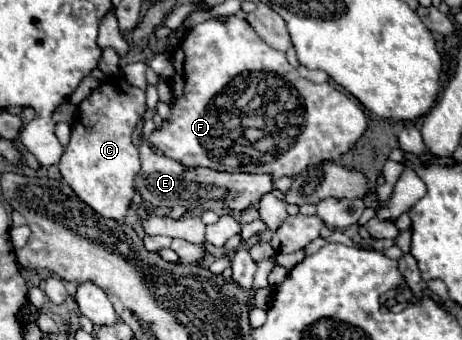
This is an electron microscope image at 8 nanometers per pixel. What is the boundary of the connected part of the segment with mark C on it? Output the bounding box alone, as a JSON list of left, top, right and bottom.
[60,79,144,221]

